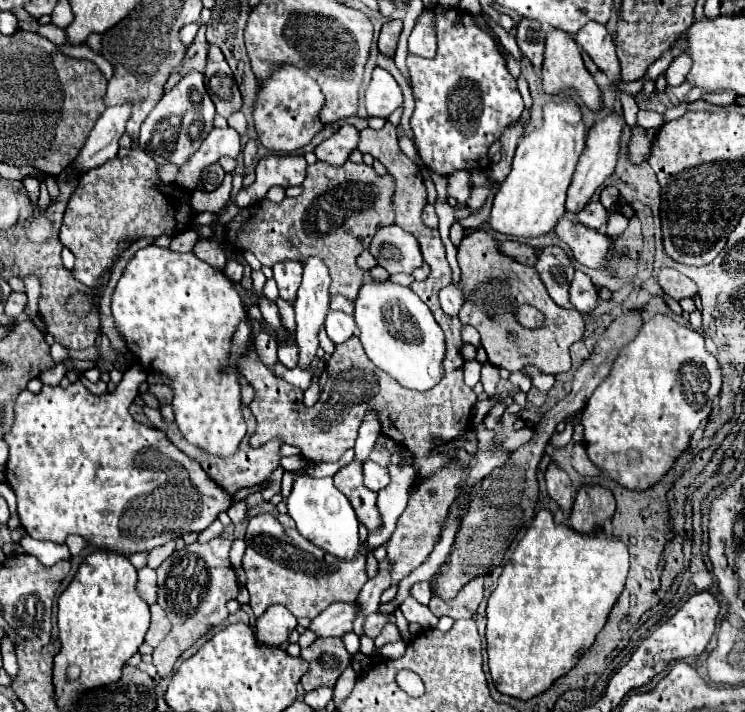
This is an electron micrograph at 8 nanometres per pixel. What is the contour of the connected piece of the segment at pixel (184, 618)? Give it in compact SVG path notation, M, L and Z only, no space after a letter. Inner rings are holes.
M218 537L208 543L190 543L182 549L176 549L162 565L156 569L158 573L158 605L166 611L172 629L166 639L154 649L152 663L158 669L160 677L168 677L174 669L176 659L212 625L220 625L228 617L226 601L236 599L238 583L234 575L234 567L230 563L230 547L232 541Z

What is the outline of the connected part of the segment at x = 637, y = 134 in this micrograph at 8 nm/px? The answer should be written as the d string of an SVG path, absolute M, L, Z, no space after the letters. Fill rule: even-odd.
M634 129L634 137L630 141L630 159L634 163L640 163L640 159L644 159L650 153L650 139L644 135L644 129Z

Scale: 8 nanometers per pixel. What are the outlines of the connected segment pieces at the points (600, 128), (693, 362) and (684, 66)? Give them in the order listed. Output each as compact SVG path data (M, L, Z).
M610 111L608 115L604 115L602 119L598 119L586 137L586 149L584 155L580 157L580 163L576 167L576 175L572 177L570 189L568 189L568 199L566 199L566 209L576 213L580 211L580 207L584 207L584 203L590 201L590 197L594 195L594 191L614 173L616 169L616 161L618 161L618 153L620 153L620 135L626 127L626 121L620 113Z
M656 313L652 319L644 321L636 339L620 349L610 375L594 389L592 397L586 401L582 425L586 441L584 445L590 461L596 467L608 471L614 481L622 483L628 489L648 489L688 447L688 441L698 429L700 421L710 415L712 399L718 395L720 385L720 365L716 357L704 347L704 337L698 331L676 323L668 315Z
M681 54L676 57L665 72L667 83L671 86L679 86L682 84L691 66L692 59L688 55Z

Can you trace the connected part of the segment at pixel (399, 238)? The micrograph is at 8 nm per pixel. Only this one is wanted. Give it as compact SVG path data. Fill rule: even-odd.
M398 225L380 227L372 237L370 253L388 273L412 273L422 265L418 241Z

